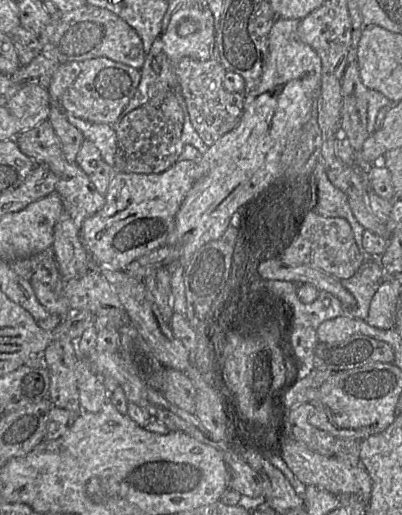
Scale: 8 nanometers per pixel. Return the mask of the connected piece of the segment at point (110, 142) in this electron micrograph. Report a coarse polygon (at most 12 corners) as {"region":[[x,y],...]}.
{"region":[[71,114],[68,120],[94,143],[103,161],[116,168],[114,127]]}

